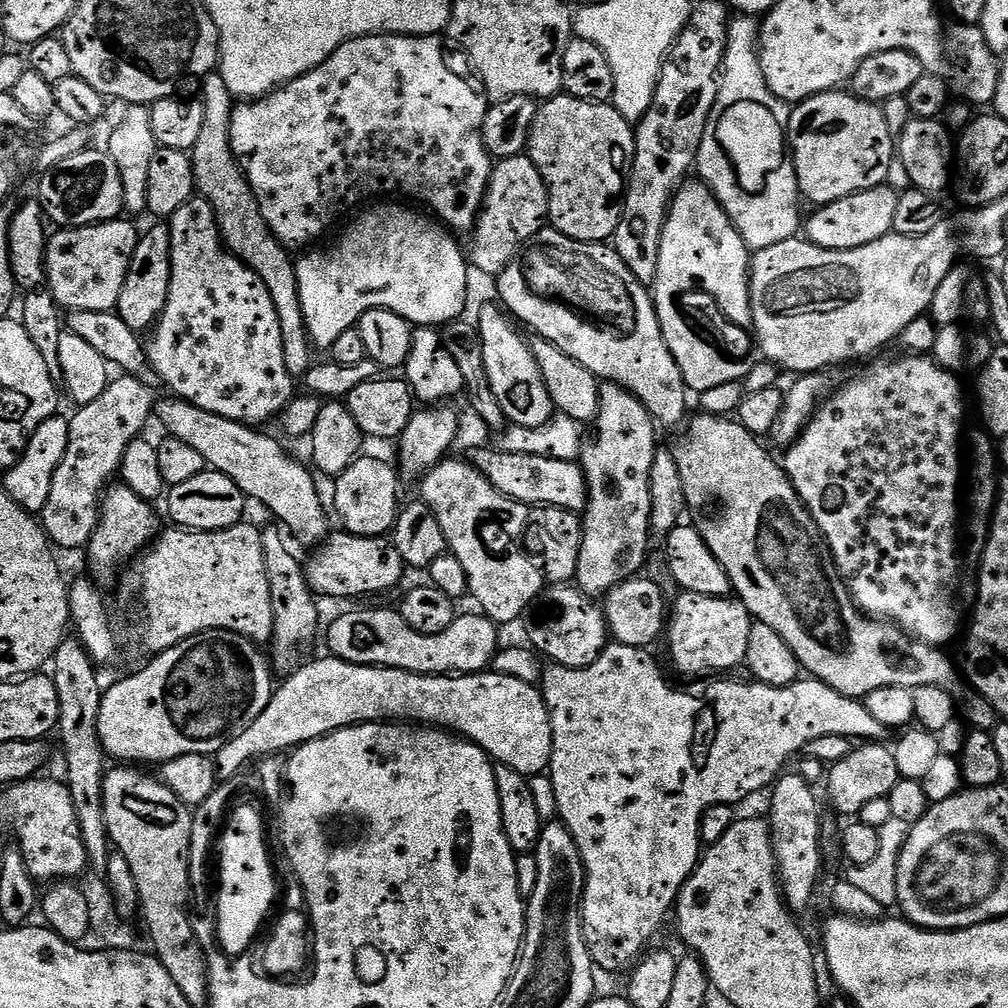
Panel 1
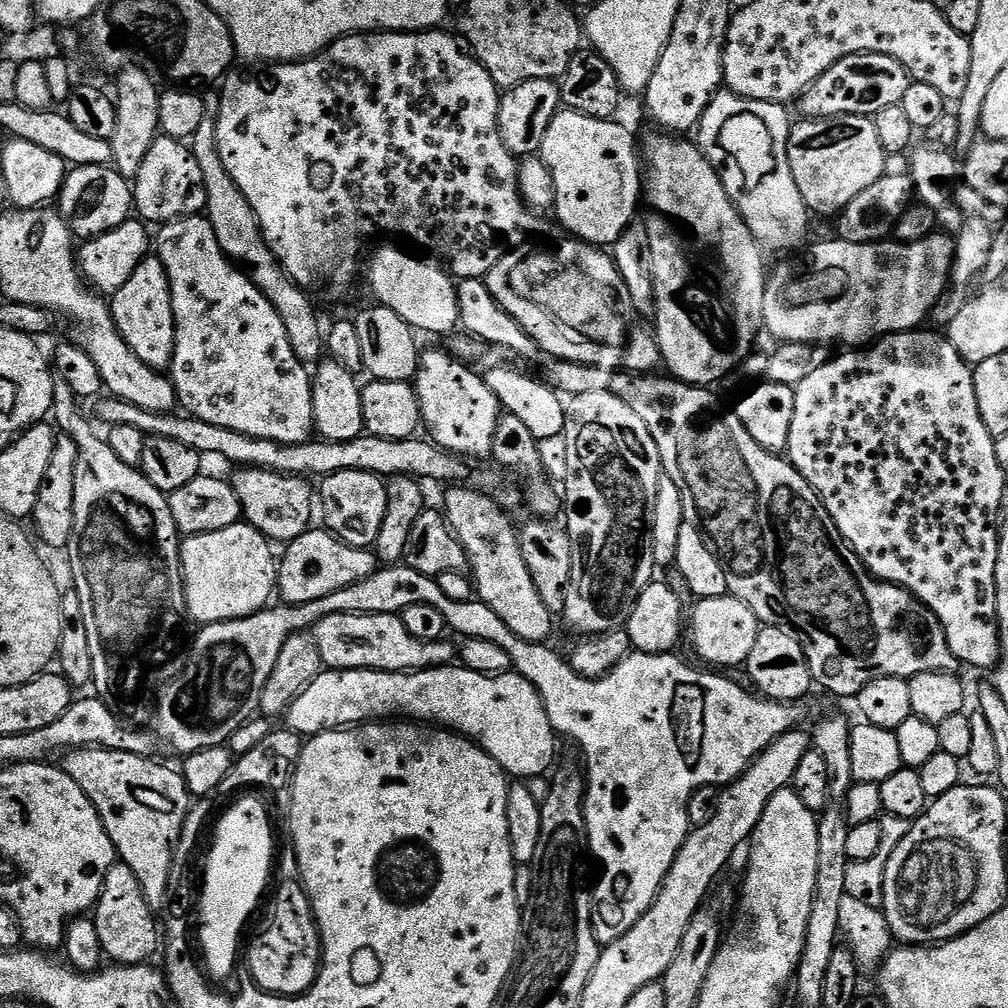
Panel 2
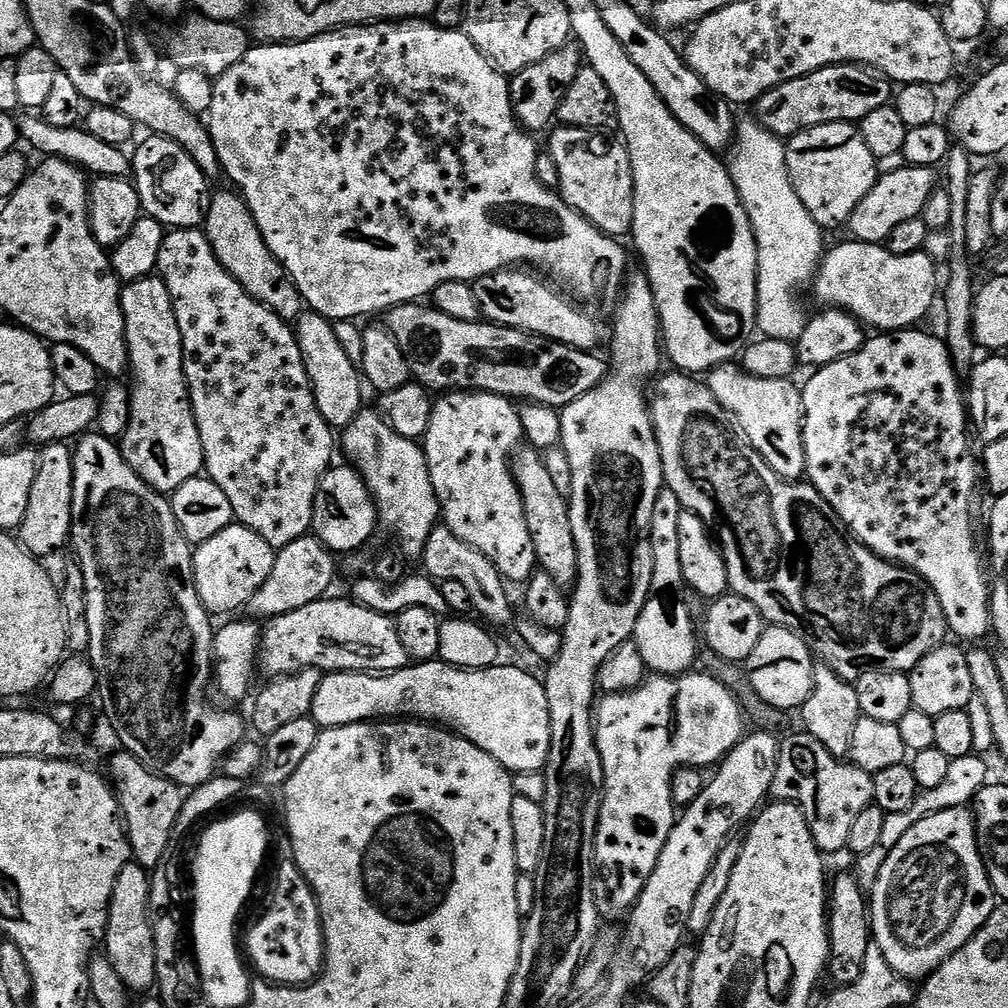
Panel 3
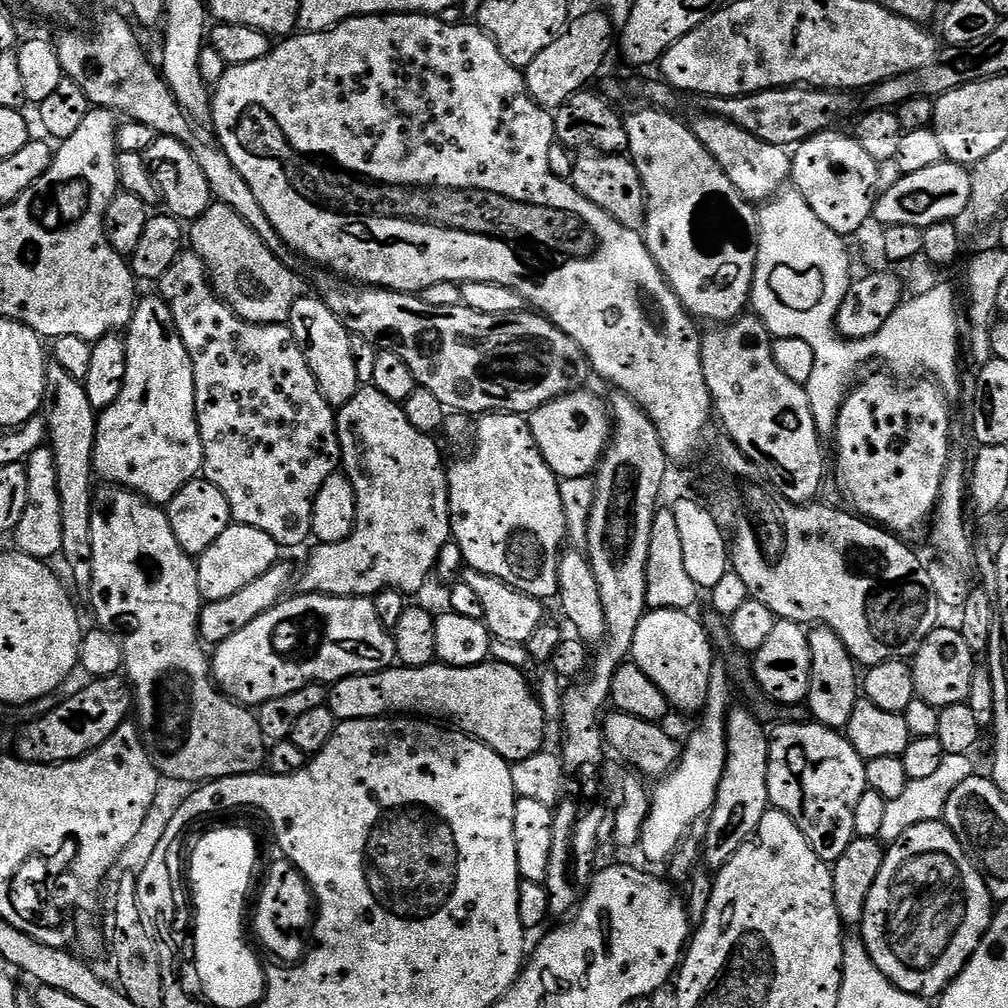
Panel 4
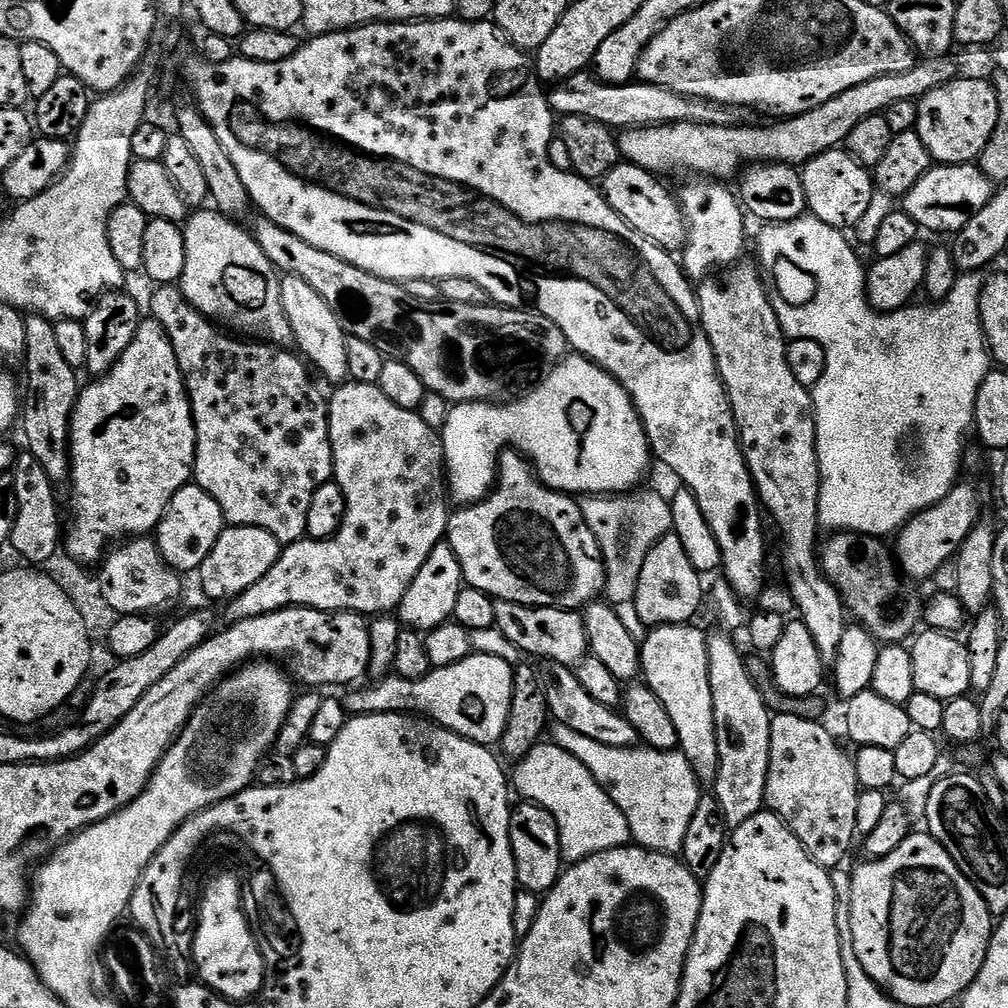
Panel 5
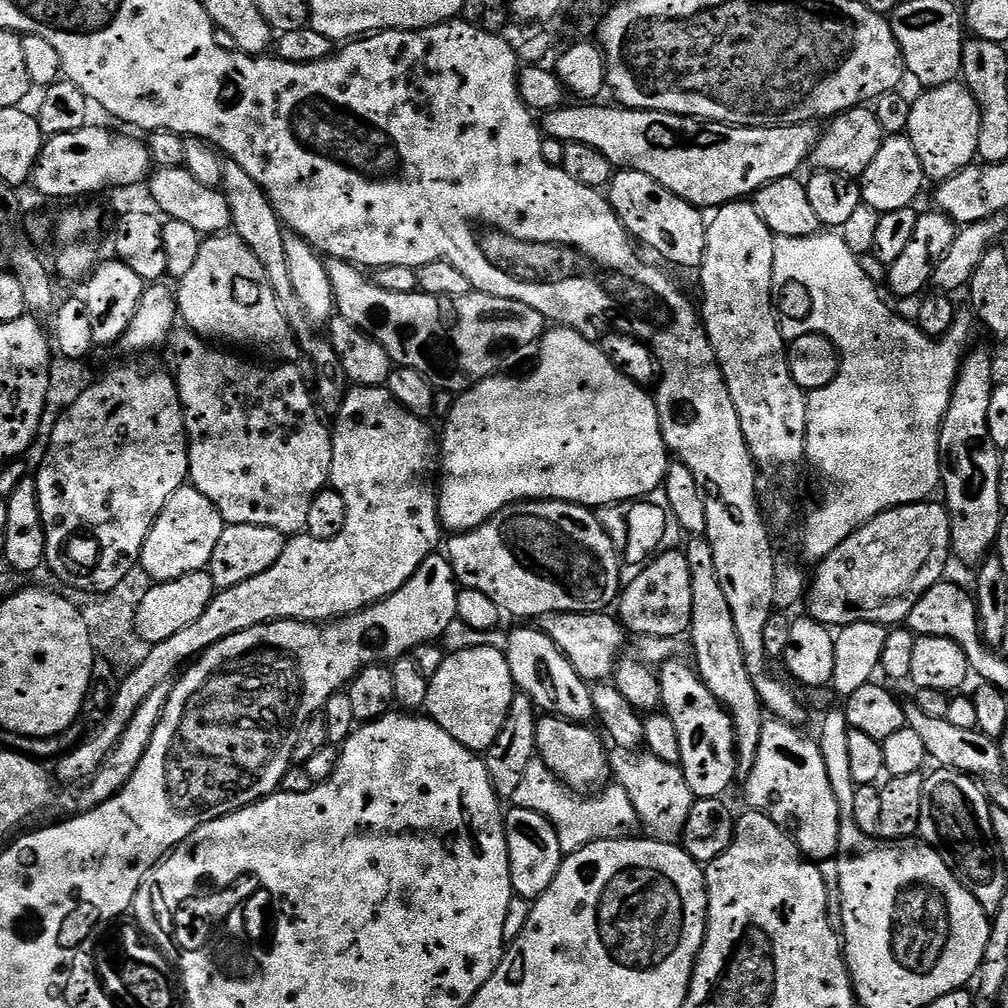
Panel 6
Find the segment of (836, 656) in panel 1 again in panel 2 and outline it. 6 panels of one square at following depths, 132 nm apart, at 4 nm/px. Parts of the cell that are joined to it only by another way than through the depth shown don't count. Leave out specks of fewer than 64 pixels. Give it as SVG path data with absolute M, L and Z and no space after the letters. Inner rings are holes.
M562 360L553 363L553 365L552 380L550 379L553 389L559 390L561 393L568 392L569 397L578 394L609 392L614 394L614 398L622 398L622 402L626 402L626 406L630 406L630 410L634 410L634 414L638 414L638 418L642 418L646 430L650 430L650 438L654 438L654 442L658 446L663 475L668 476L670 482L674 482L674 486L678 486L678 494L682 494L685 521L693 524L704 535L706 546L716 555L722 570L726 574L726 586L729 593L737 596L742 602L746 602L746 606L750 606L750 610L754 610L754 614L760 619L761 625L786 630L800 641L802 654L806 654L808 659L810 674L819 687L821 684L826 691L833 692L836 696L854 698L867 684L878 678L908 680L918 674L926 674L927 672L959 673L961 671L960 659L950 650L950 646L946 642L946 634L942 630L940 620L937 619L936 615L930 609L923 607L911 592L897 587L896 584L885 584L864 570L860 570L860 573L856 576L857 565L854 563L853 553L846 550L840 539L840 531L834 526L834 518L830 518L830 514L824 509L824 503L820 501L818 494L810 486L810 482L806 482L806 478L802 478L802 474L798 474L795 466L788 463L783 455L767 452L765 448L758 446L758 442L754 442L754 438L750 438L746 426L742 426L742 422L737 418L735 411L731 407L724 408L723 402L712 393L715 391L704 386L685 384L684 381L675 378L663 380L662 377L656 376L657 374L641 374L599 368L589 364L575 364L569 360Z

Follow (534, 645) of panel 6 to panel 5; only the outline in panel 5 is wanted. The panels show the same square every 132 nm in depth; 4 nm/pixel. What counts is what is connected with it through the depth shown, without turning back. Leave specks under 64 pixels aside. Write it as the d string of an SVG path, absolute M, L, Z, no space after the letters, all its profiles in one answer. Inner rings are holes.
M548 662L543 667L539 669L540 687L546 694L548 711L555 723L565 724L581 736L592 738L605 746L631 748L637 743L634 726L630 726L630 722L626 722L626 718L619 711L607 708L605 704L590 698L590 694L582 690L582 682L578 682L575 671L569 665Z

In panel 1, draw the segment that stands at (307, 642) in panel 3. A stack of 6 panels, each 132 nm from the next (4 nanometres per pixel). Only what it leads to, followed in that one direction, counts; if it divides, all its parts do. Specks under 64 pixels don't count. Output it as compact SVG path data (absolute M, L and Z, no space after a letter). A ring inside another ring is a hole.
M395 607L392 608L364 608L361 612L348 612L345 616L340 616L328 628L328 648L333 657L338 660L345 660L351 664L371 664L377 668L401 668L404 672L417 672L420 676L446 676L449 674L471 674L473 672L485 671L491 665L492 660L496 657L498 649L501 647L502 641L498 633L498 626L493 620L488 619L483 614L475 614L476 616L457 615L456 621L453 622L446 630L442 630L442 634L418 634L418 630L410 630L410 626L406 626L406 622L402 619L399 611Z

